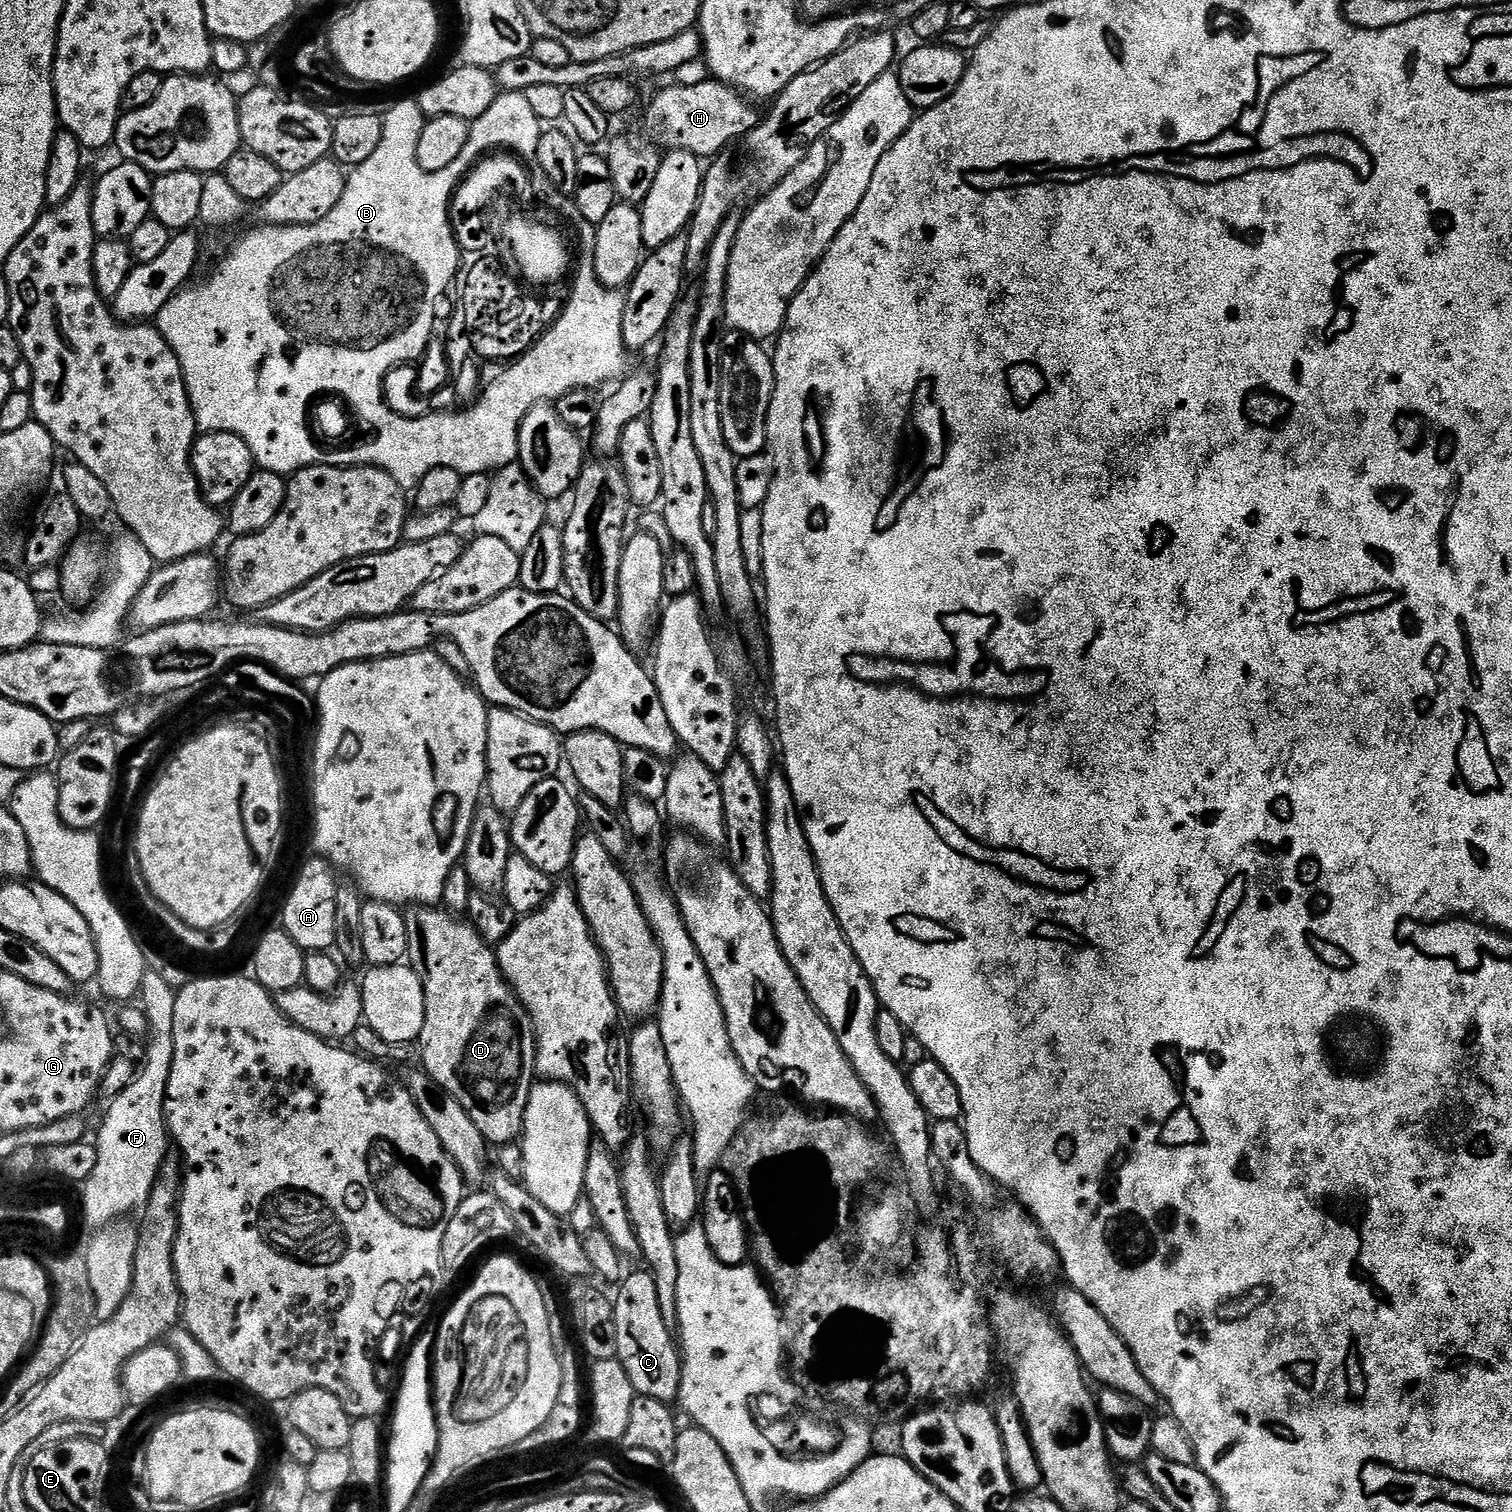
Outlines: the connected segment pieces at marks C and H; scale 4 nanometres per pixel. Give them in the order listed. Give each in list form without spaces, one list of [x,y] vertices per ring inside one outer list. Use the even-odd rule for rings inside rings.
[[[646,1270],[643,1271],[632,1273],[629,1271],[619,1285],[620,1293],[616,1296],[616,1312],[614,1311],[616,1322],[616,1351],[614,1356],[615,1359],[619,1360],[620,1365],[624,1367],[626,1378],[630,1378],[632,1391],[635,1395],[658,1398],[658,1402],[671,1405],[680,1394],[680,1365],[682,1357],[677,1345],[673,1343],[673,1333],[672,1336],[668,1333],[669,1325],[663,1314],[660,1313],[657,1298],[652,1297],[652,1287],[656,1284],[652,1280],[651,1273]]]
[[[715,78],[707,79],[701,84],[676,84],[673,88],[664,88],[649,102],[648,113],[644,116],[644,128],[649,133],[645,133],[661,149],[681,148],[687,152],[693,152],[701,158],[711,158],[723,152],[725,148],[743,141],[748,132],[754,130],[756,125],[760,123],[762,116],[759,111],[756,113],[755,106],[757,107],[757,105],[755,103],[749,102],[730,85],[722,84]]]

